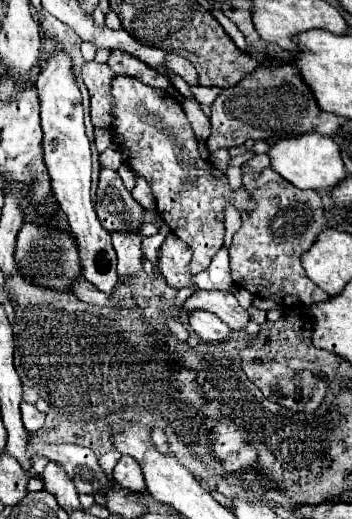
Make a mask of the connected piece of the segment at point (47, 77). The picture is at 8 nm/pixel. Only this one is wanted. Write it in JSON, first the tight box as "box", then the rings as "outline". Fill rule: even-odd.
{"box":[35,50,117,294],"outline":[[[57,50],[49,56],[47,68],[39,74],[35,82],[41,98],[41,126],[43,126],[43,150],[49,176],[53,178],[53,194],[67,214],[69,228],[77,238],[81,274],[103,294],[111,294],[117,284],[117,256],[111,244],[109,232],[101,226],[95,208],[89,198],[91,186],[91,150],[83,126],[83,106],[81,92],[77,88],[71,56],[67,50]]]}

